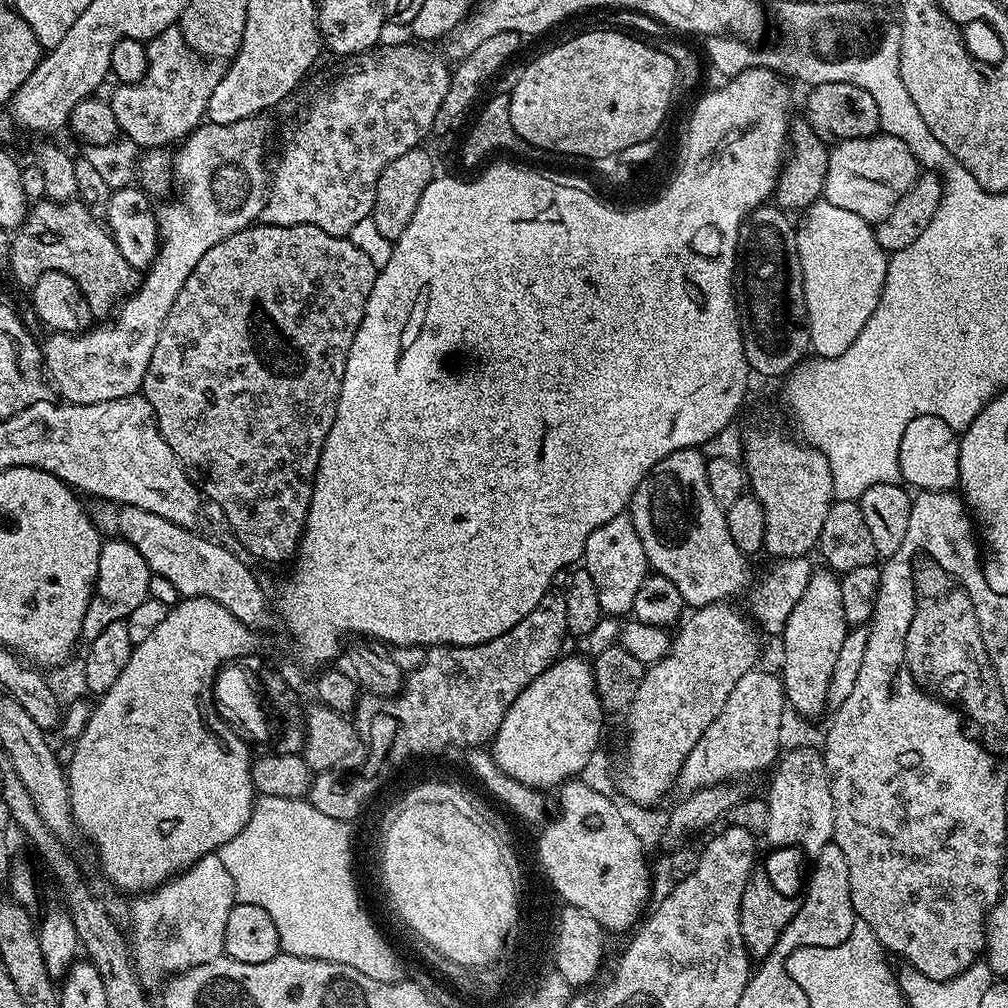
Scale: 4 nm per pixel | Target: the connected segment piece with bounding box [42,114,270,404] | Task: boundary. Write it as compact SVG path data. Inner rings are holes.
M261 114L233 124L204 122L184 137L180 153L174 156L174 180L178 192L180 188L180 200L164 204L156 212L160 249L135 292L115 309L112 324L93 326L79 334L52 332L49 340L43 341L47 375L67 403L110 402L137 395L143 389L146 366L150 366L166 314L170 314L174 298L186 286L190 270L198 266L198 258L210 246L218 246L230 234L238 234L238 230L260 220L270 183L263 148L268 140L268 118Z

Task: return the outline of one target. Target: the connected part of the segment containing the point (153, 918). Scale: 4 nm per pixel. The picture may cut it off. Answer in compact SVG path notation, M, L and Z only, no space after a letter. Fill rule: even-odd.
M216 854L203 856L179 876L173 876L159 888L133 899L130 904L130 947L140 983L159 985L175 973L223 956L226 918L230 918L230 910L237 902L234 878L230 878L230 870L222 866Z

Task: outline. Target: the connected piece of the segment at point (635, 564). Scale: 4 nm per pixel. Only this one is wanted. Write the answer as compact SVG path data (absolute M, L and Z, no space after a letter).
M631 515L614 517L586 538L582 567L588 571L590 578L594 578L601 613L617 618L623 617L623 612L624 615L631 613L634 594L638 594L638 586L642 586L644 579L650 575L646 550L642 550L642 538L638 538L638 530L634 530Z

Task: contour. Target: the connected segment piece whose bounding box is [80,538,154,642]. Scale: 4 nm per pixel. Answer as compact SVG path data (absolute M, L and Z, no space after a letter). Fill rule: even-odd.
M119 538L105 539L98 554L96 590L82 622L81 637L90 642L98 638L98 634L102 634L102 630L106 630L110 622L127 621L128 616L134 614L134 609L148 599L148 587L153 575L148 569L146 558L142 558L142 554L138 554L138 550L134 550L130 542Z

